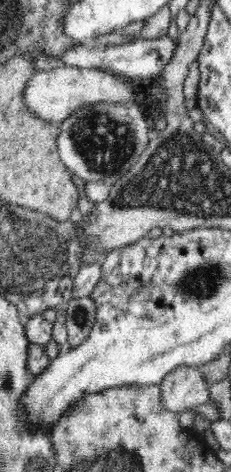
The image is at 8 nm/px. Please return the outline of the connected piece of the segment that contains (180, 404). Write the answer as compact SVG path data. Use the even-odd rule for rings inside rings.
M177 366L159 384L162 405L179 414L210 401L210 384L200 368Z

